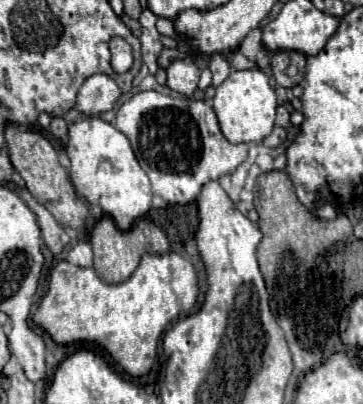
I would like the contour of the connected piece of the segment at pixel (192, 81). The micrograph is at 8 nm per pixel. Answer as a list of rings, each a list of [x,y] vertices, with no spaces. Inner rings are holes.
[[[175,60],[167,68],[167,86],[183,96],[191,96],[197,90],[201,70],[191,60]]]

